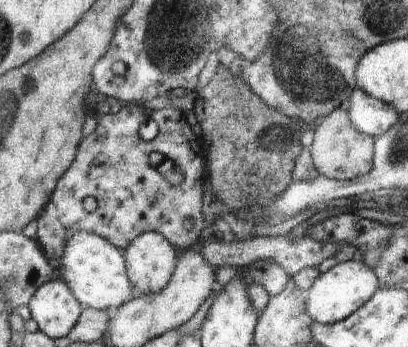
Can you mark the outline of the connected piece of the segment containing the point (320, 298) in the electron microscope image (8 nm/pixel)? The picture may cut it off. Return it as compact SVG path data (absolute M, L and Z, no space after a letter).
M356 260L340 262L330 270L320 272L320 276L304 294L307 314L311 316L314 324L318 322L332 325L344 321L344 318L351 317L353 313L356 313L375 297L378 292L378 278L376 276L375 272L364 262Z

